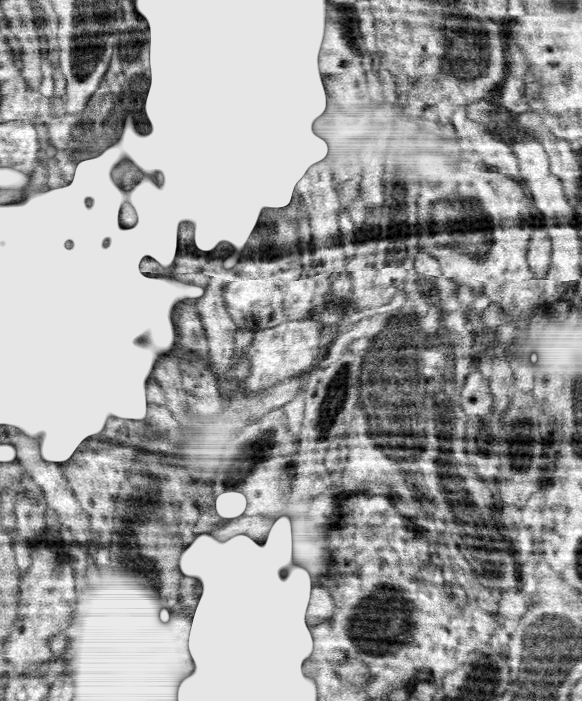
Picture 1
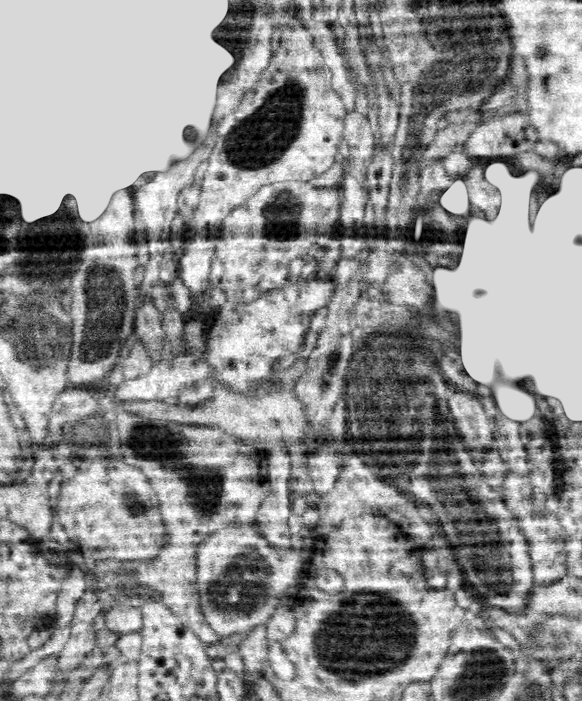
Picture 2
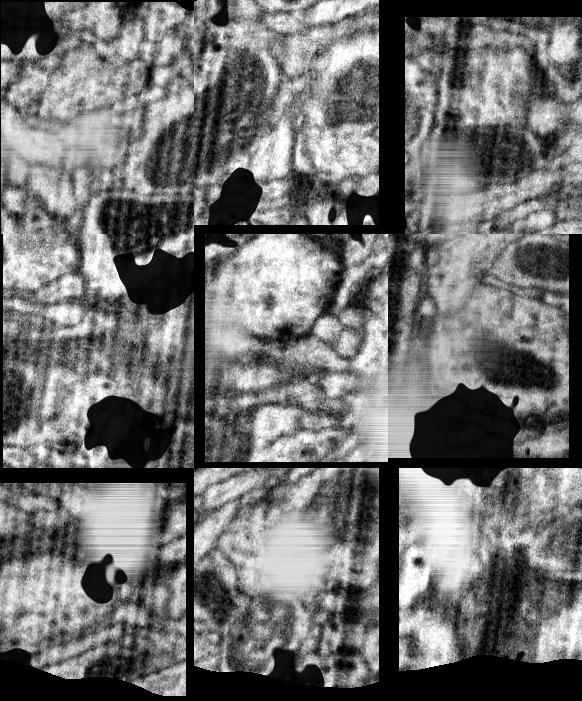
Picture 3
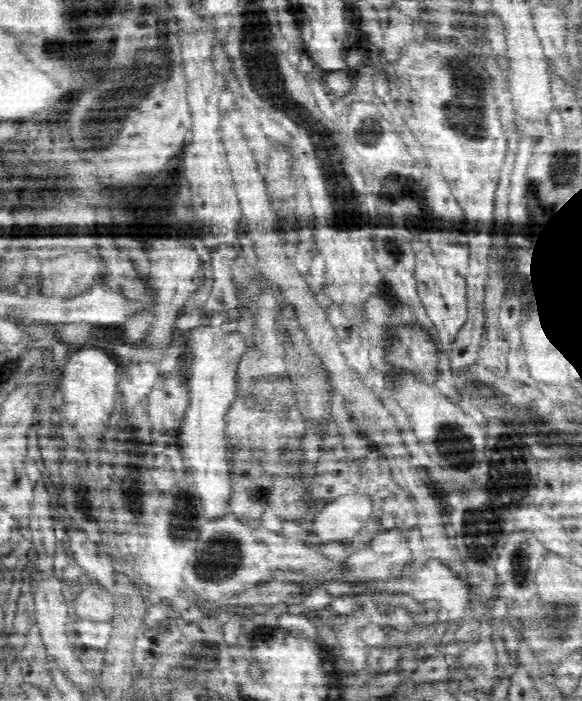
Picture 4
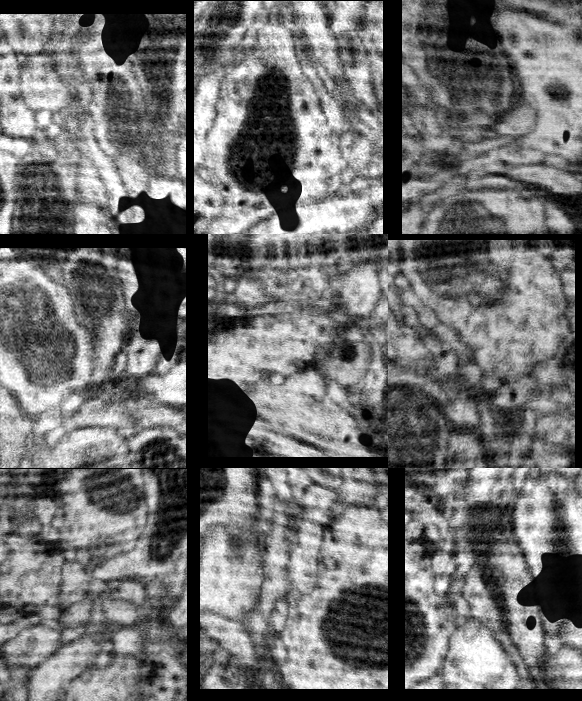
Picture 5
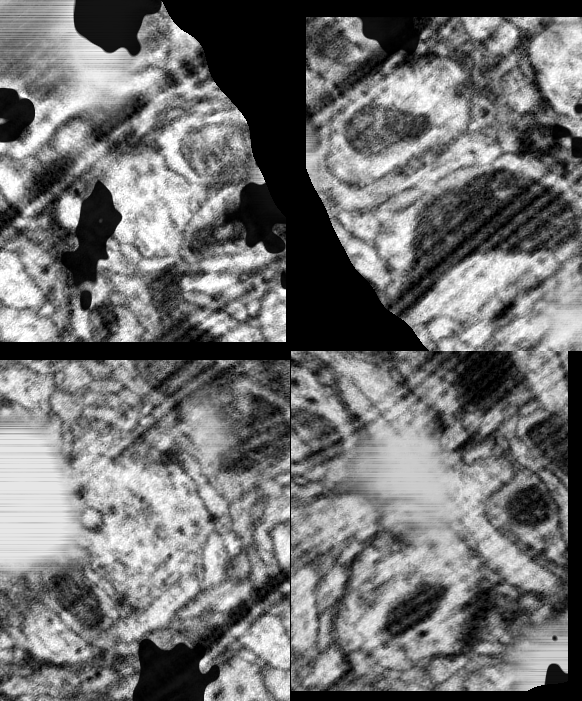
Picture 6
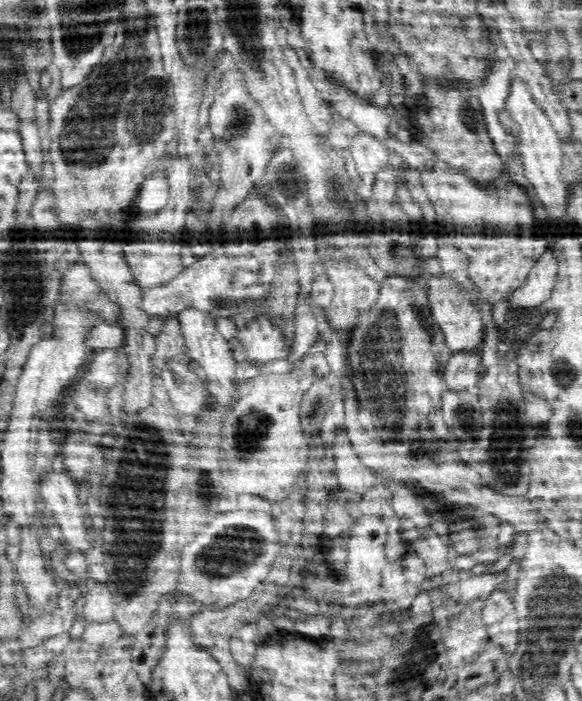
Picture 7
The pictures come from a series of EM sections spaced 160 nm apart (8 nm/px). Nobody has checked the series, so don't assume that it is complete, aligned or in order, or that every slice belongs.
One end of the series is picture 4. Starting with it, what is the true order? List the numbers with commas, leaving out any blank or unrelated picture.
4, 7, 1, 2, 5, 3, 6

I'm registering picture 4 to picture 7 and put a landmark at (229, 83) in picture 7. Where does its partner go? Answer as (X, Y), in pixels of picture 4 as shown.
(241, 92)

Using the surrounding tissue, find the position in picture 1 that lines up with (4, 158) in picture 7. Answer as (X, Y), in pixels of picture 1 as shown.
(5, 153)

